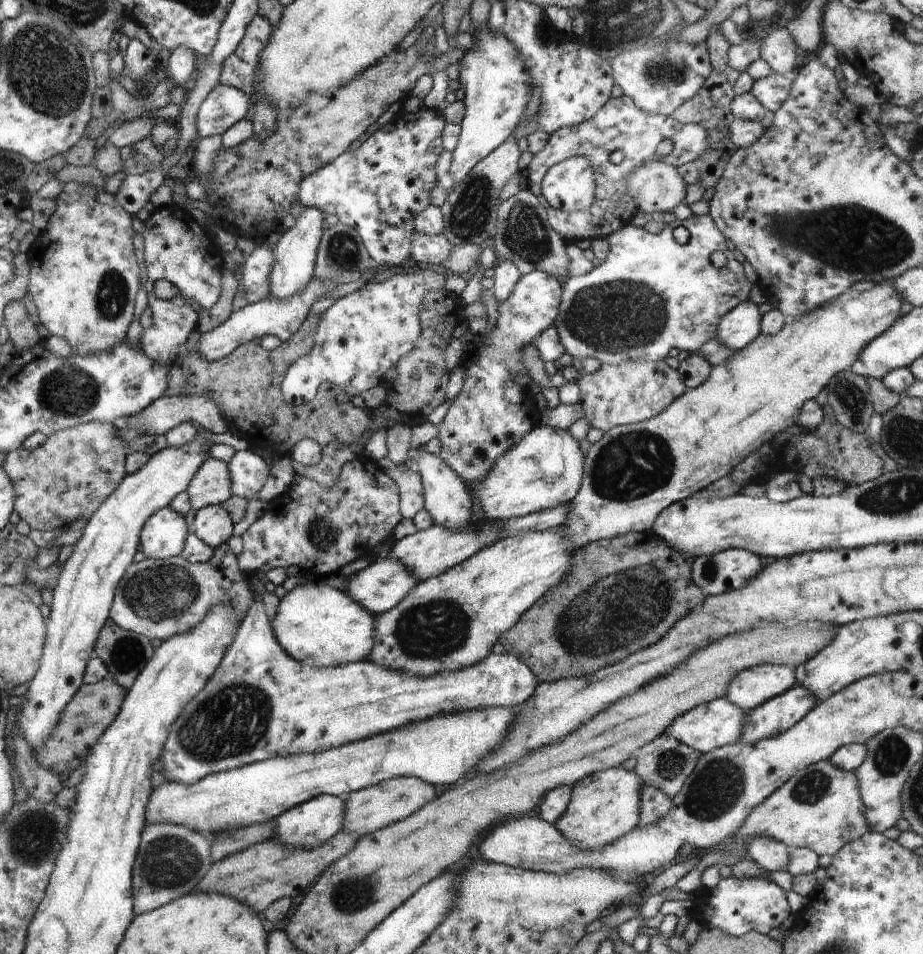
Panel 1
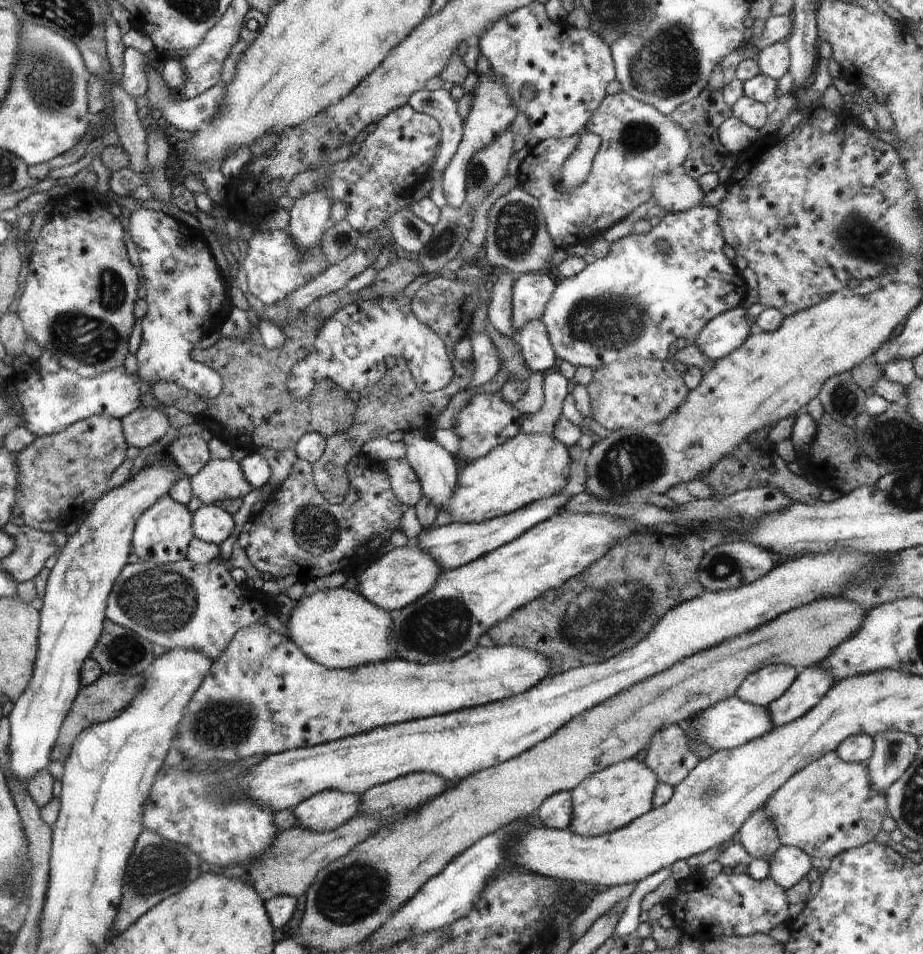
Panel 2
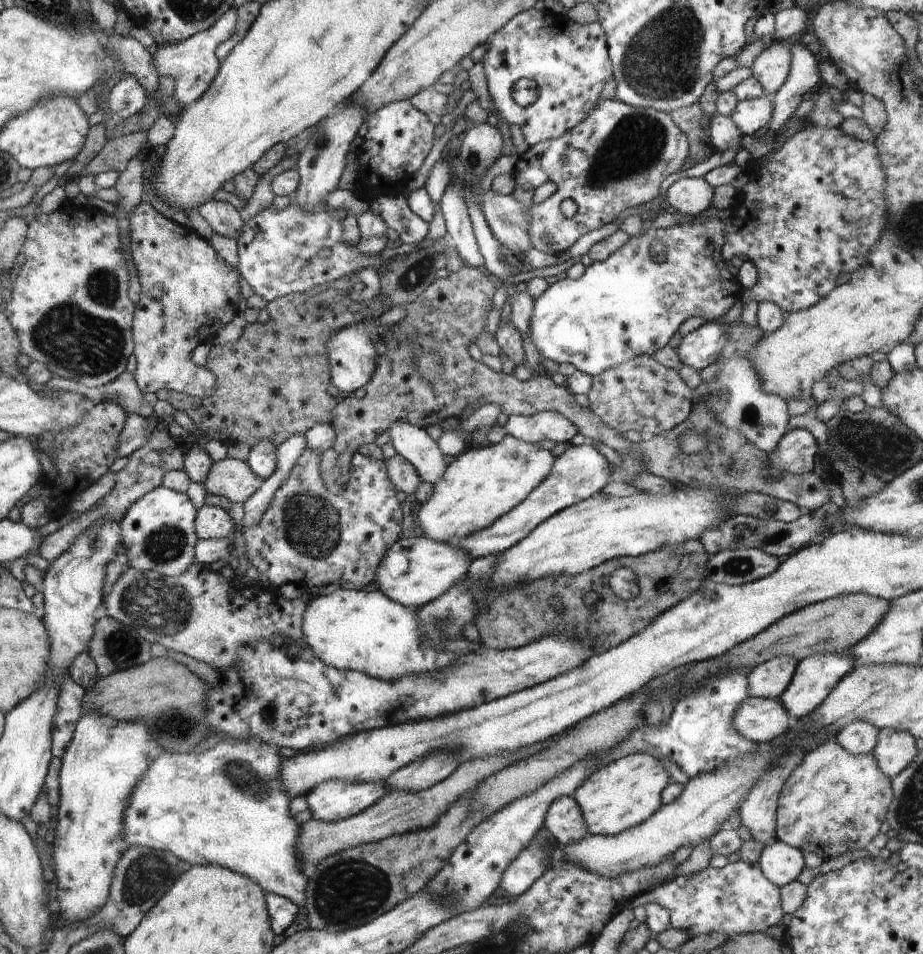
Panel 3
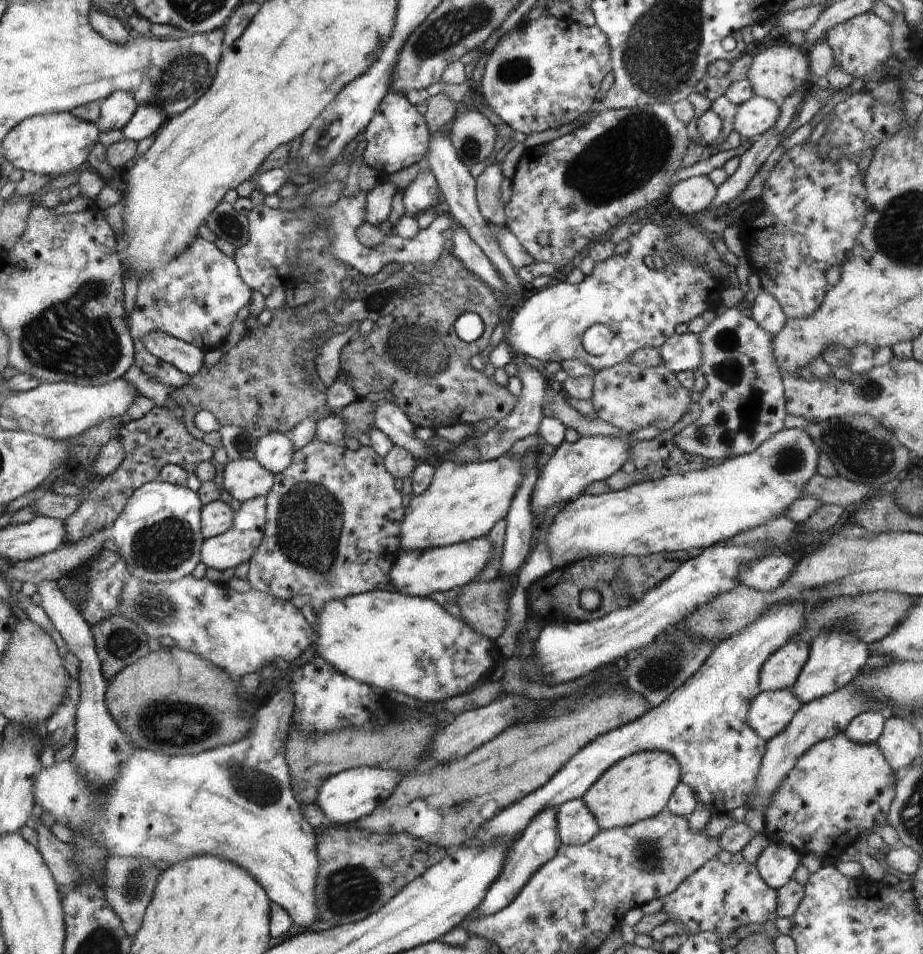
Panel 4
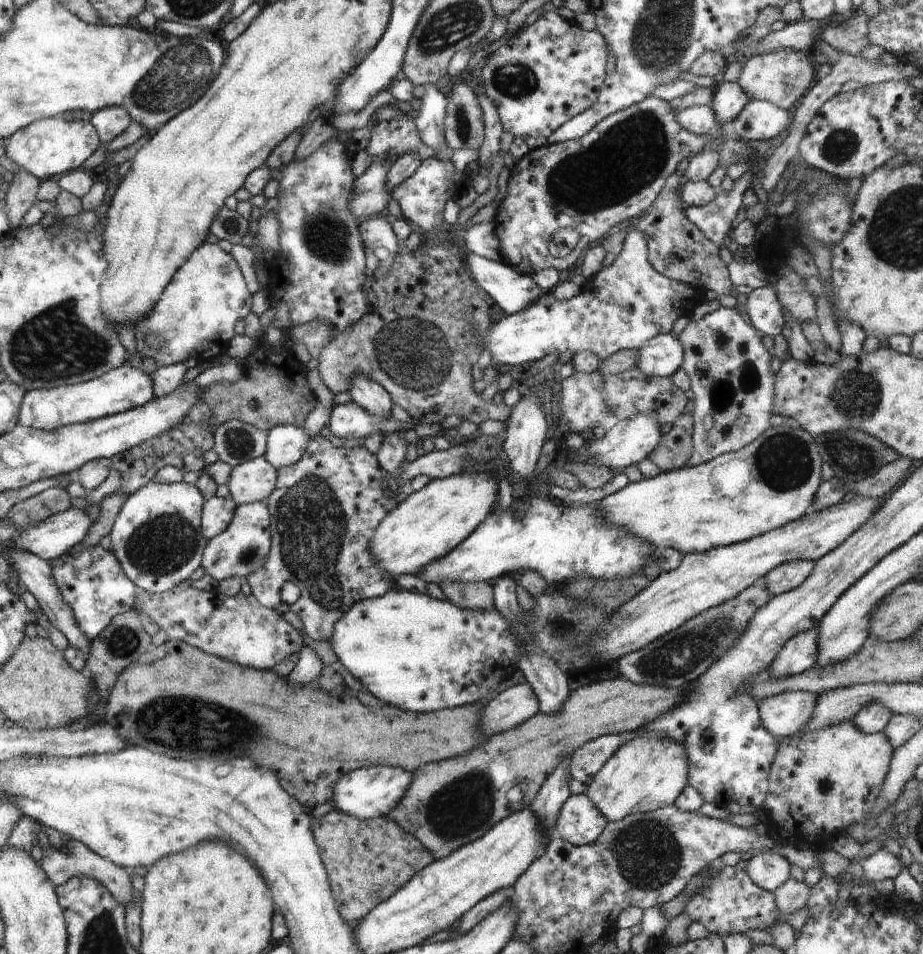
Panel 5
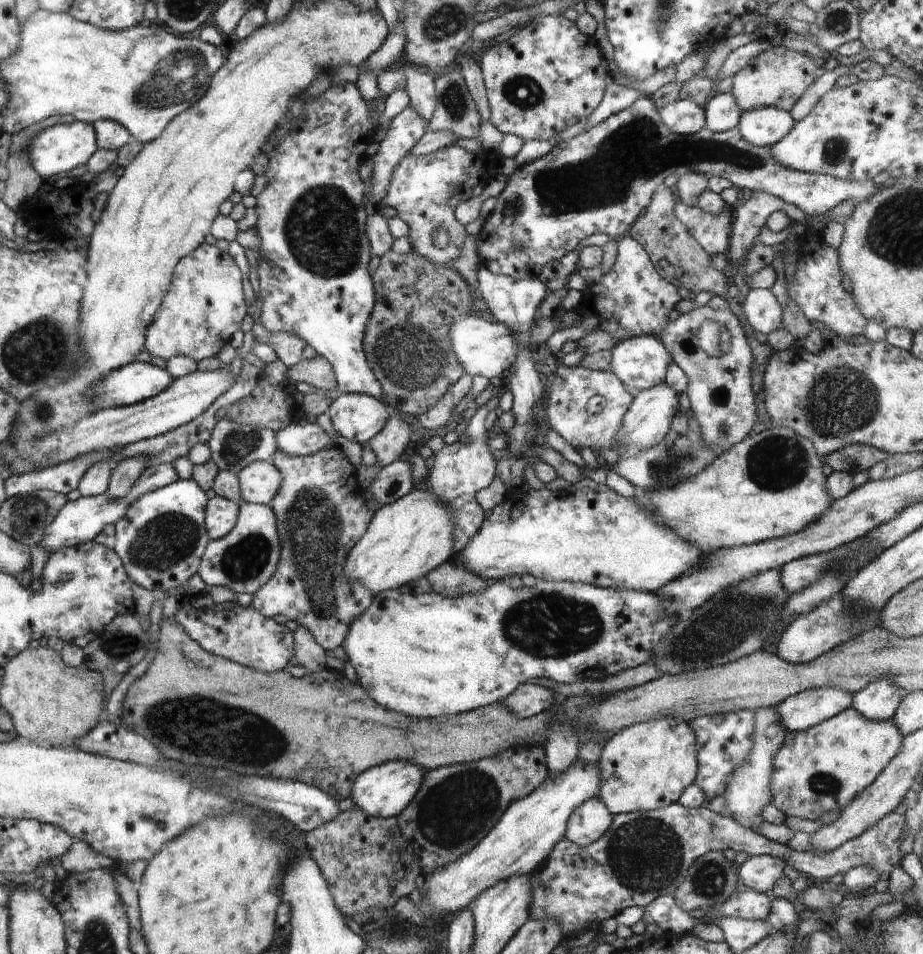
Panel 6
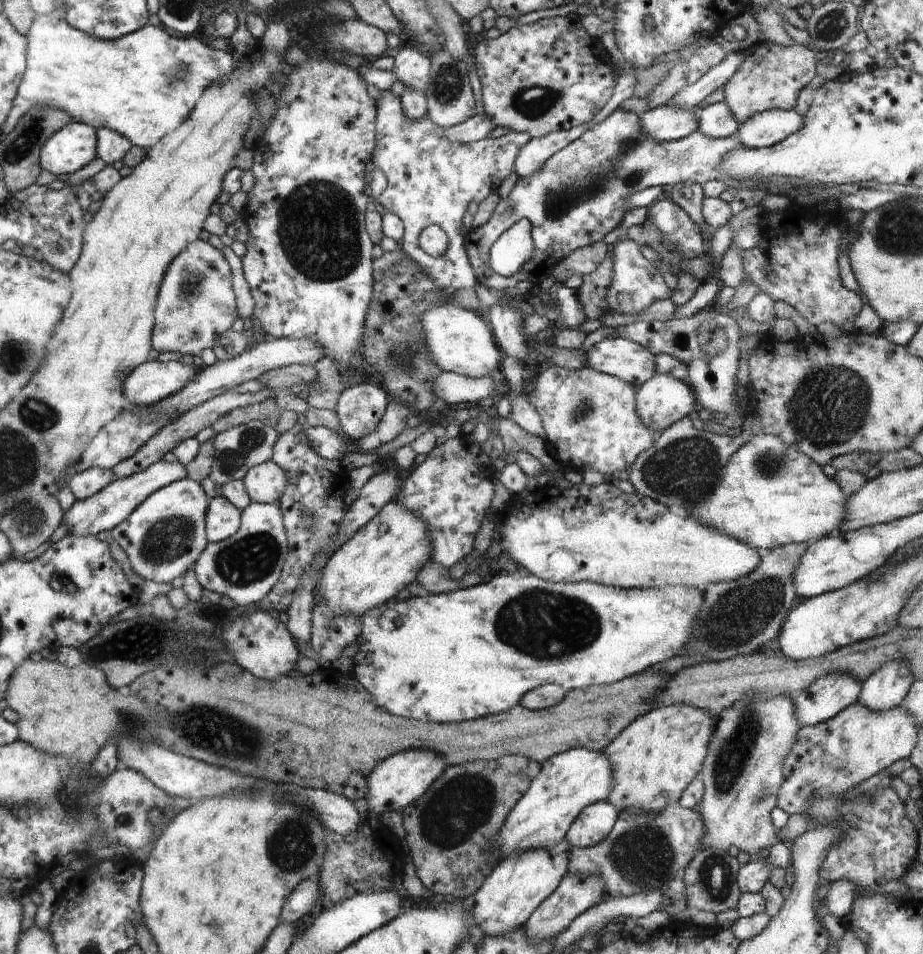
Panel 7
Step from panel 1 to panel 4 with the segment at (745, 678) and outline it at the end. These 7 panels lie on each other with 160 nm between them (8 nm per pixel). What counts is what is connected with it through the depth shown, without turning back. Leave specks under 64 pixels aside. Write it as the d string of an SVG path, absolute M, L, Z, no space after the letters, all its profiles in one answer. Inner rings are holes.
M788 641L762 665L759 689L764 692L792 689L810 654L810 643Z

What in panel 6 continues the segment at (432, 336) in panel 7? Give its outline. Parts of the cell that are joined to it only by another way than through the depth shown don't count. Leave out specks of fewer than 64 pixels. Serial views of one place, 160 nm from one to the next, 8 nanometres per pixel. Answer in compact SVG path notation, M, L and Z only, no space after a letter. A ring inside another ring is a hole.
M474 315L461 318L451 324L451 345L456 358L464 367L464 370L476 376L494 378L500 376L504 370L508 370L518 358L519 344L515 334L507 326L498 322L486 322Z

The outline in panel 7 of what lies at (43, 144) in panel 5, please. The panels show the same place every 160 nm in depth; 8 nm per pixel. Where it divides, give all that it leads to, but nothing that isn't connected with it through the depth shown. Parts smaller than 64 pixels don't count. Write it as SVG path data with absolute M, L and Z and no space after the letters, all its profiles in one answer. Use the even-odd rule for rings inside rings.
M72 120L44 147L44 170L72 174L98 156L98 130Z

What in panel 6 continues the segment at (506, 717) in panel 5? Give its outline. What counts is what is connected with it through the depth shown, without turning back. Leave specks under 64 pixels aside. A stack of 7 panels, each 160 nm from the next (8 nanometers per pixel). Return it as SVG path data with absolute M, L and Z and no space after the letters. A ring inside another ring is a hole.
M522 684L500 704L511 710L518 718L527 719L548 711L557 699L559 697L550 689L538 684Z

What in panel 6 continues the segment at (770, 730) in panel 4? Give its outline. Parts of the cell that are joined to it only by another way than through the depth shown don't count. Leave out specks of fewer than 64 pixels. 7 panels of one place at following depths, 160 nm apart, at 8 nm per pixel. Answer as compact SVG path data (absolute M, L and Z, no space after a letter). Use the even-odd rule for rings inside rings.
M836 687L808 689L785 698L776 708L786 732L802 732L851 706L852 695Z

